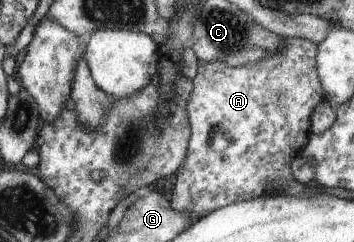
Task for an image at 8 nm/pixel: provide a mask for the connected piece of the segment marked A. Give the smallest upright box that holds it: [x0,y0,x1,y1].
[168,37,324,219]

